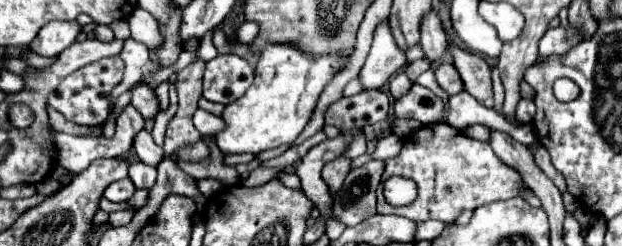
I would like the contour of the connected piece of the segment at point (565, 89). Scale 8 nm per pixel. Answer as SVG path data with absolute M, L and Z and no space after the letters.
M568 78L557 79L554 83L554 95L558 100L572 101L578 97L579 93L579 87Z

